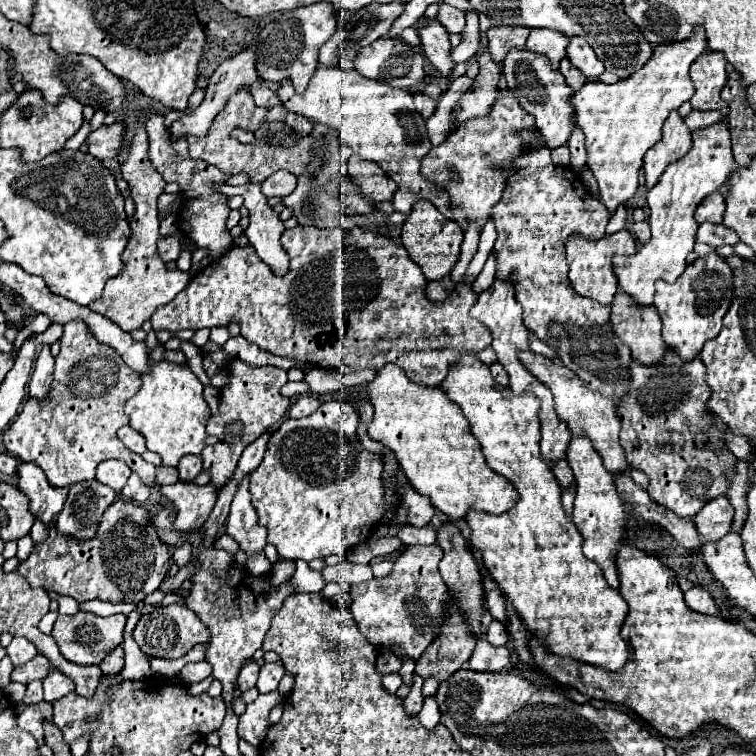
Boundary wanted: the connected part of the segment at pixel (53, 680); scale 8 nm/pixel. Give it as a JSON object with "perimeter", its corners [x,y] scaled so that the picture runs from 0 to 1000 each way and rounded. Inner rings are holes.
{"perimeter":[[[69,888],[61,898],[58,898],[58,927],[69,930],[90,917],[98,914],[98,903],[93,896],[87,896],[79,888]]]}

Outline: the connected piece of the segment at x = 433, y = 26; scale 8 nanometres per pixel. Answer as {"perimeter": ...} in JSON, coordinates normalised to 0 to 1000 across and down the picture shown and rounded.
{"perimeter":[[[561,25],[561,33],[553,36],[553,49],[561,65],[561,73],[569,78],[569,83],[582,94],[582,99],[593,102],[598,89],[603,86],[595,78],[595,46],[590,44],[587,33],[577,25]]]}

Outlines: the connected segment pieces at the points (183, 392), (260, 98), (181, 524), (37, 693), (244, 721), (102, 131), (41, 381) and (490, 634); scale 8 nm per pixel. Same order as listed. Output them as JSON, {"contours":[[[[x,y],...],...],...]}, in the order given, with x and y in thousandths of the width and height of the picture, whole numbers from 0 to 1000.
{"contours":[[[[198,475],[198,491],[188,493],[185,499],[188,509],[183,520],[167,533],[164,546],[172,552],[172,565],[190,575],[196,594],[206,597],[214,604],[214,615],[233,618],[241,602],[265,602],[275,586],[286,583],[283,578],[272,575],[278,544],[267,522],[270,509],[254,493],[249,480],[222,480]]],[[[333,115],[331,118],[333,128],[336,128],[336,136],[341,142],[352,142],[352,144],[360,144],[362,139],[370,139],[370,131],[365,128],[365,123],[354,115]]],[[[230,639],[212,644],[212,652],[228,663],[233,671],[233,684],[230,684],[230,702],[238,705],[254,705],[265,702],[272,684],[278,681],[288,649],[280,642],[257,642],[257,639]]],[[[42,901],[42,903],[37,903],[37,909],[34,909],[34,919],[32,919],[29,927],[32,927],[32,933],[56,927],[56,901]]],[[[368,914],[341,919],[341,925],[336,930],[325,933],[325,940],[315,956],[315,972],[320,978],[325,978],[328,983],[333,983],[336,988],[341,988],[349,980],[354,962],[357,962],[354,943],[360,935],[365,935],[370,930],[373,930],[373,919]]],[[[161,163],[151,165],[135,165],[132,171],[122,173],[114,184],[116,202],[122,202],[130,210],[148,210],[153,208],[159,192],[161,192]]],[[[58,456],[53,462],[53,470],[45,480],[45,491],[37,507],[37,522],[40,525],[61,525],[66,517],[66,507],[69,507],[69,485],[71,485],[71,472],[66,467],[66,456]]],[[[651,821],[648,829],[646,829],[646,835],[643,835],[643,845],[646,845],[646,851],[651,851],[653,856],[669,853],[672,845],[675,845],[675,843],[672,843],[672,835],[669,835],[669,827],[661,824],[661,821]]]]}

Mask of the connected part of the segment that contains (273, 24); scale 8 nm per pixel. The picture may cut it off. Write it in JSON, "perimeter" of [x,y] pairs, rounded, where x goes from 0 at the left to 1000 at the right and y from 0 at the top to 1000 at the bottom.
{"perimeter":[[[421,4],[421,7],[405,7],[399,12],[386,12],[384,17],[373,17],[368,25],[357,28],[344,41],[341,54],[341,99],[349,107],[373,107],[384,104],[389,110],[389,118],[399,123],[413,102],[413,97],[421,89],[421,67],[423,62],[444,44],[447,28],[444,28],[444,12],[442,7]]]}

